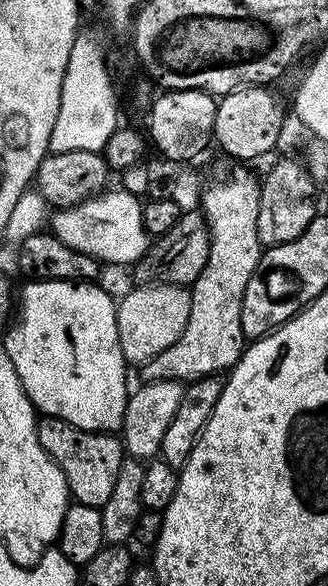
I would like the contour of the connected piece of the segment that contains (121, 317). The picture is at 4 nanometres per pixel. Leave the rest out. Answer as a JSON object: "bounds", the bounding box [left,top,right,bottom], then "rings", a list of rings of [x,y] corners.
{"bounds":[117,283,191,365],"rings":[[[146,283],[132,289],[117,303],[117,328],[126,364],[140,365],[159,357],[167,345],[179,341],[179,333],[187,329],[187,317],[191,317],[191,291],[166,283]]]}

